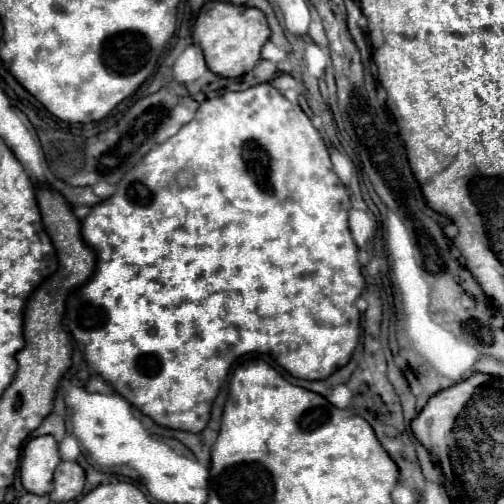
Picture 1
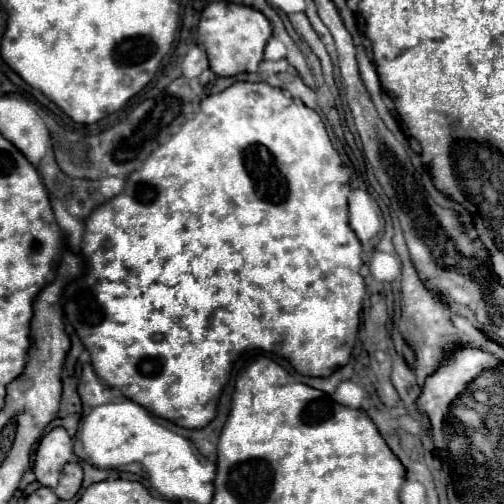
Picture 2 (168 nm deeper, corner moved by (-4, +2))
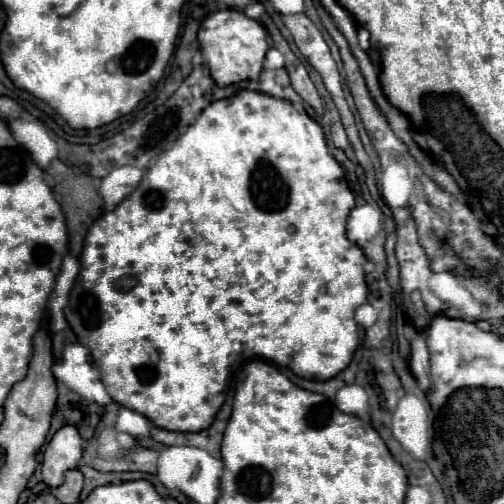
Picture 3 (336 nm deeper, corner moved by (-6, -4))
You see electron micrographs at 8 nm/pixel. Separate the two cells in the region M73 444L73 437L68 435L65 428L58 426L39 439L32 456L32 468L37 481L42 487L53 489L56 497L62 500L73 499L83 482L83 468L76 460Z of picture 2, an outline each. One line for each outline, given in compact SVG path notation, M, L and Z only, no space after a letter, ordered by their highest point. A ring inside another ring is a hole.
M58 426L39 439L32 456L32 468L42 487L55 489L64 465L75 461L74 439Z
M78 460L70 461L64 465L61 478L54 489L56 497L62 500L73 499L78 494L82 482L83 468L80 466Z

